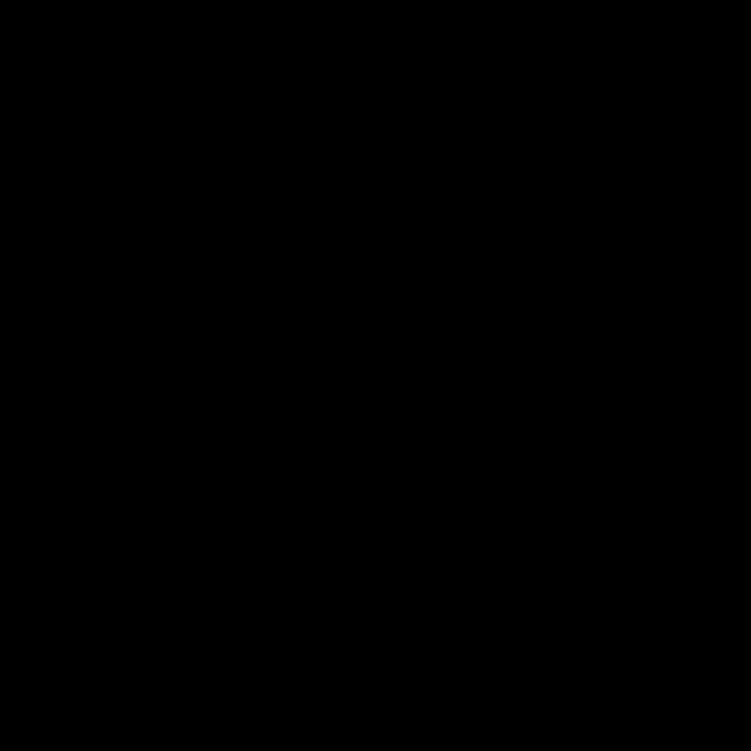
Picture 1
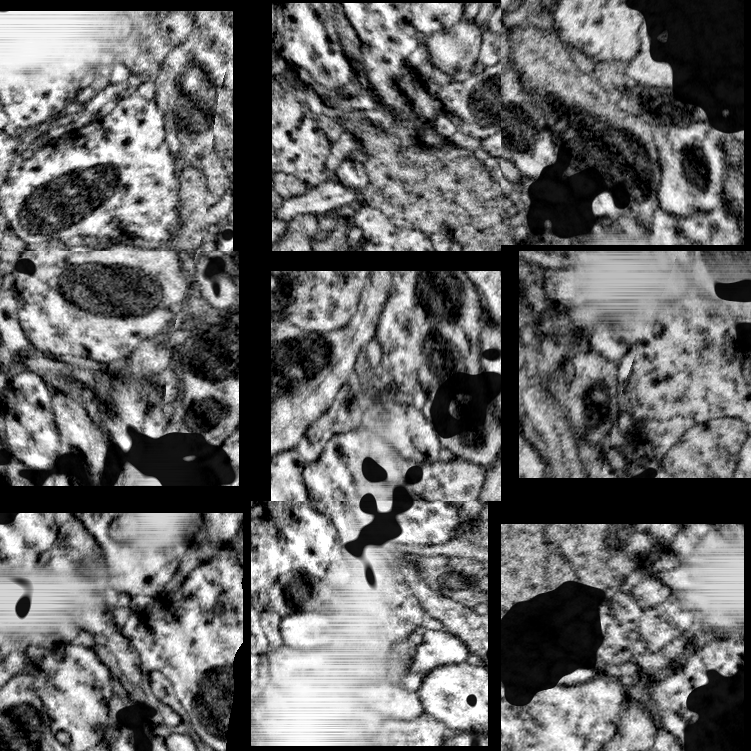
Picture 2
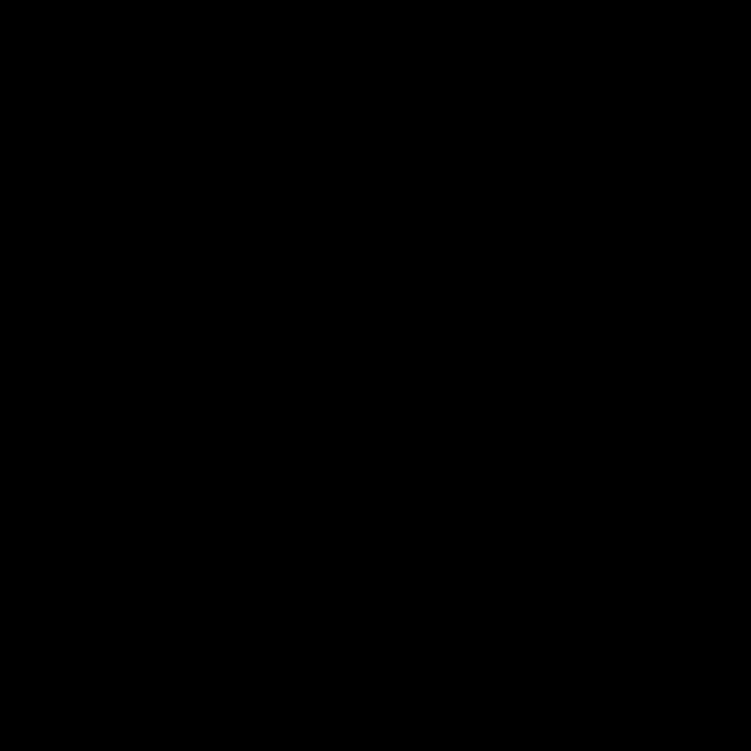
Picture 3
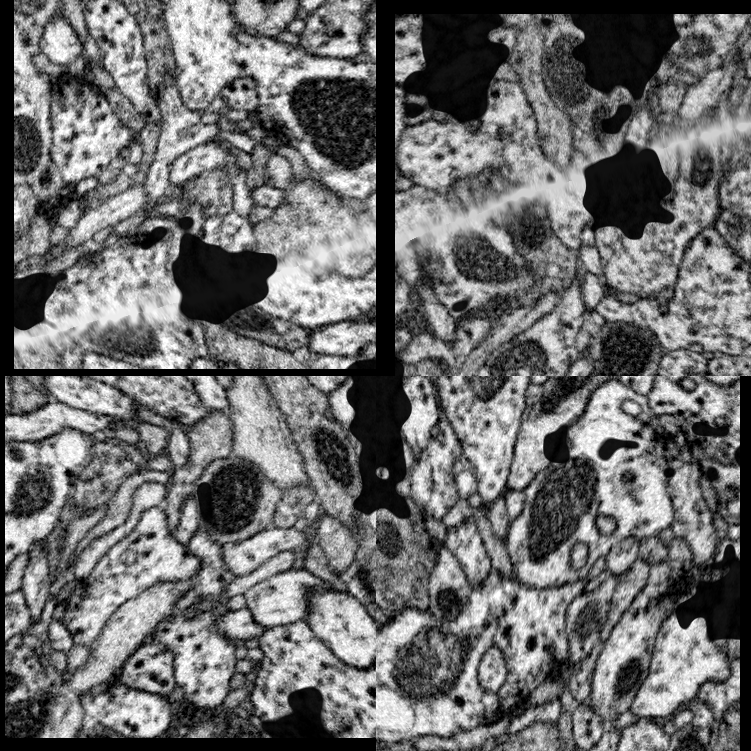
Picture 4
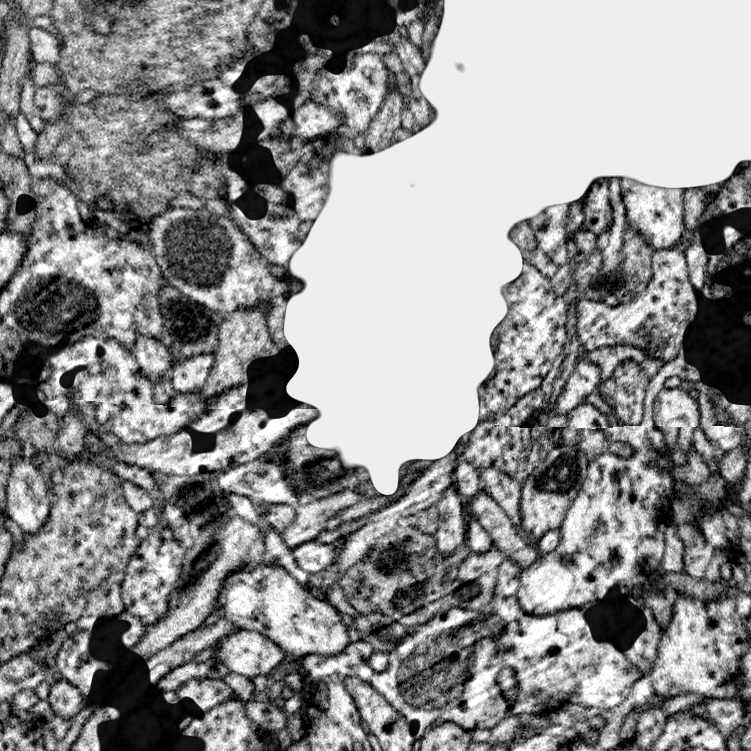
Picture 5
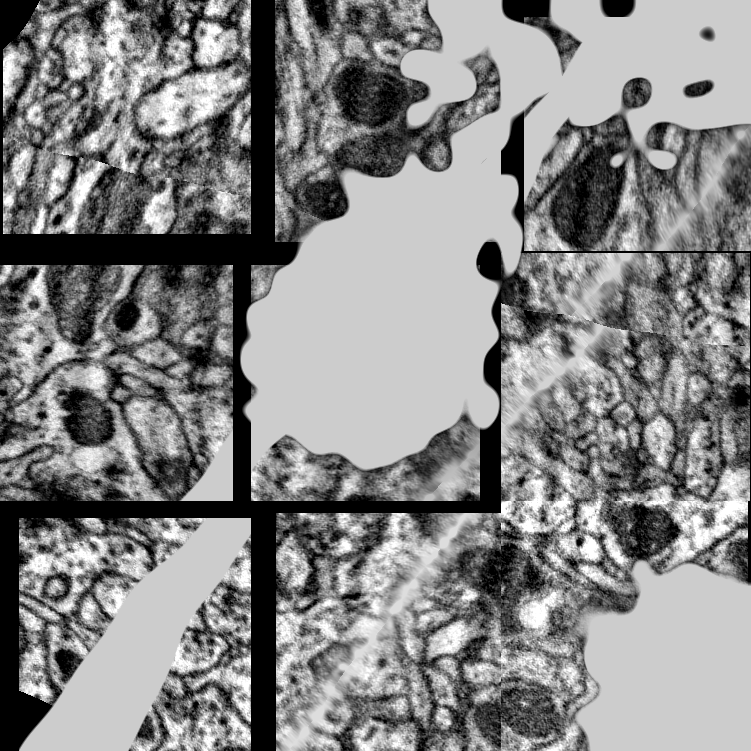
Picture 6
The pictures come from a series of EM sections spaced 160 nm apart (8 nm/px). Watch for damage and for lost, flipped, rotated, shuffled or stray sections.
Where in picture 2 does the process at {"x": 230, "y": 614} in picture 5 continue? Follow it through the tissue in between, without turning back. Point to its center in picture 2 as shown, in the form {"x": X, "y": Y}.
{"x": 461, "y": 693}

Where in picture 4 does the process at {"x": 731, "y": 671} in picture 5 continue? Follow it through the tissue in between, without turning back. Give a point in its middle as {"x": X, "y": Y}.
{"x": 622, "y": 667}

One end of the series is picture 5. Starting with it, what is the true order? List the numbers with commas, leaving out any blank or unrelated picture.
5, 6, 4, 2

